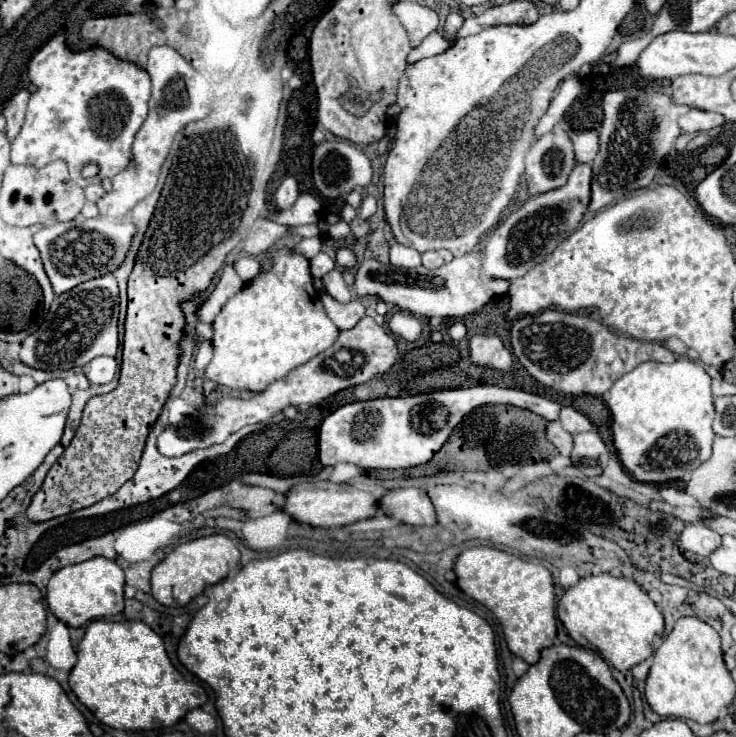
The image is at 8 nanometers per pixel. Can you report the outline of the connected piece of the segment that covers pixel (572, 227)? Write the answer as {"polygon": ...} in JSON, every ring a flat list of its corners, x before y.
{"polygon":[[576,163,566,185,530,197,520,209,516,209,510,217,506,217,490,233,488,243,484,247,484,275,512,281,528,273,534,265,542,263,548,255,552,255,552,251,570,233,574,233,580,221,584,219,592,197,590,181,592,181,590,165]]}

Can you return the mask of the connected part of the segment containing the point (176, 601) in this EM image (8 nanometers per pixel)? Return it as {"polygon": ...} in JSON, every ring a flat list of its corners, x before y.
{"polygon":[[222,533,180,543,152,569,150,583,152,583,154,599,168,607,186,605,192,597,200,595,206,585,214,585,222,581,230,573,230,569,236,567,236,563,240,561,240,551,236,546,238,545,235,540]]}

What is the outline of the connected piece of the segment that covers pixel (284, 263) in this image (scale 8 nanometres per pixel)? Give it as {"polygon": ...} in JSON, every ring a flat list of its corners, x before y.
{"polygon":[[290,247,272,251,268,259,272,267,244,283,212,323,214,357,204,375,230,389,260,393,298,365,326,351,338,335,338,327,326,315,320,293,312,283,310,261]]}

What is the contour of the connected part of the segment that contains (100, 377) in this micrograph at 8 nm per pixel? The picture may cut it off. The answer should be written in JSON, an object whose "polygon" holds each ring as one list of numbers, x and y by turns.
{"polygon":[[96,357,88,365,84,365,84,373,86,373,88,381,94,383,94,385,110,383,113,379,119,377,118,361,114,357]]}

